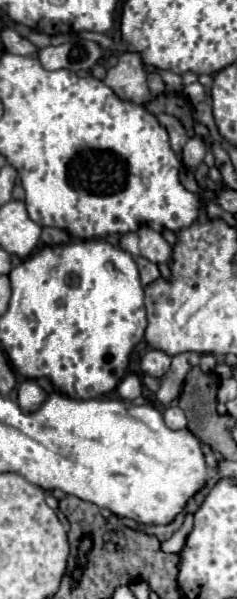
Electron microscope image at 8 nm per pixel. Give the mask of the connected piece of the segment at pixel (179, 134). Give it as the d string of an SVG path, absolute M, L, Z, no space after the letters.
M164 113L164 115L158 115L158 121L168 129L172 149L174 149L176 153L180 153L180 151L182 151L182 147L184 147L184 143L186 143L186 139L188 139L188 135L186 135L186 131L184 131L182 123L180 123L176 117L166 115L166 113Z

